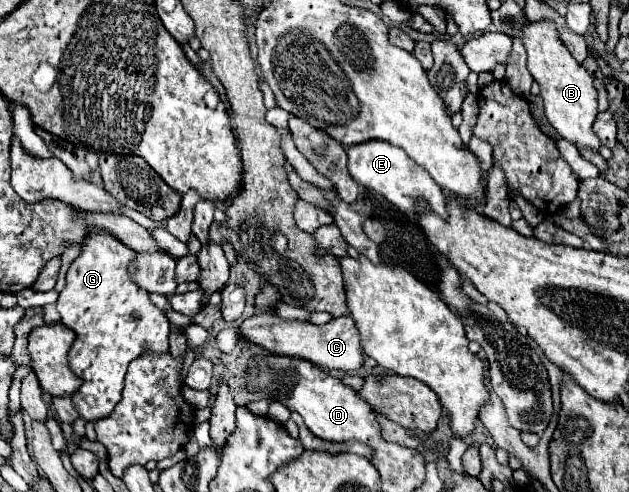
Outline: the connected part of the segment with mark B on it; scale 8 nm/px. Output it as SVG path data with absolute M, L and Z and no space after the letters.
M549 20L527 24L519 38L525 42L527 48L527 68L541 86L541 98L545 102L545 116L549 124L559 132L559 136L563 136L577 148L589 148L593 152L599 152L603 144L601 140L597 140L597 134L593 132L593 120L599 112L597 90L593 86L593 78L589 76L589 72L569 54L555 30L555 24Z

